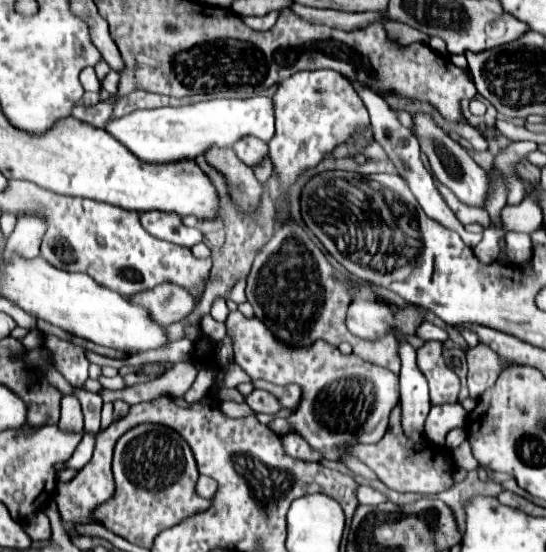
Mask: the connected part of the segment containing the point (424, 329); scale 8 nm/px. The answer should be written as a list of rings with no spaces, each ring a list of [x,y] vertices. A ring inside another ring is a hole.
[[[423,323],[419,329],[415,329],[415,333],[417,333],[417,337],[421,337],[425,341],[429,341],[429,339],[437,339],[441,343],[447,341],[447,331],[437,327],[437,325],[433,325],[433,323]]]

